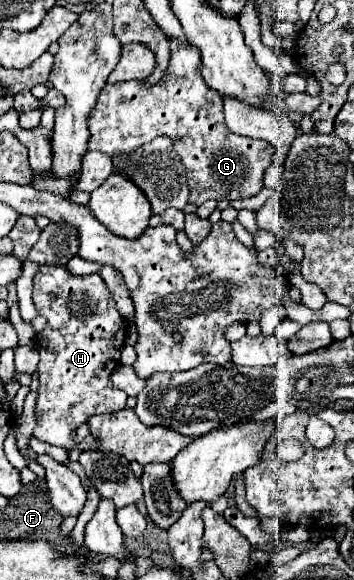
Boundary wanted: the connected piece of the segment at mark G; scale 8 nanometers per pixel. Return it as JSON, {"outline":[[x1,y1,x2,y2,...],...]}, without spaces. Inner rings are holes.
{"outline":[[171,39,171,61,163,77,155,85,147,85,143,81,121,81,121,83,107,83,97,103,89,115,89,151,99,151,109,155,131,155,133,151,141,149,145,143,153,141,159,135,167,135,173,141,173,147,185,167,187,185,189,185,189,203,201,205,207,199,239,199,257,195,263,189,263,173,271,165,271,157,275,147,269,141,241,137,227,129,223,121,223,99,203,83,203,75,199,71,201,55,195,45,181,43,179,39]]}

